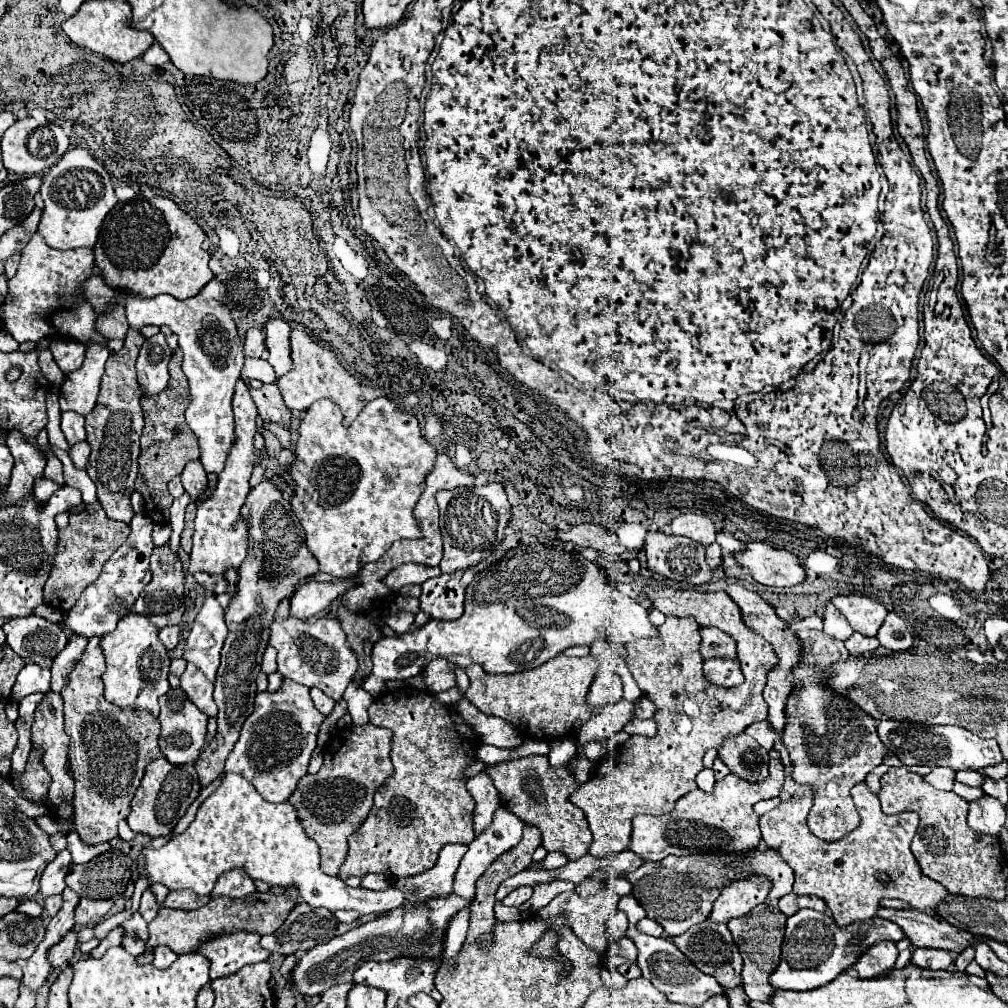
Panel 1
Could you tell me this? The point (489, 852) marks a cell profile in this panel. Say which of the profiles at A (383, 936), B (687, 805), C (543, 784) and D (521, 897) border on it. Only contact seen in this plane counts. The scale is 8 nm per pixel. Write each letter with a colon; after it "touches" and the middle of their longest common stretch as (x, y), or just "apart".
A: touches (460, 897)
B: apart
C: touches (513, 813)
D: apart

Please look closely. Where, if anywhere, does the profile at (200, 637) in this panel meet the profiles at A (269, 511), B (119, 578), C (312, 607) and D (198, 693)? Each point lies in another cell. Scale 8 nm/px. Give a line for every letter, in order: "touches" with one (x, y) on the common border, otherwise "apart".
A: touches (223, 644)
B: apart
C: apart
D: touches (200, 670)

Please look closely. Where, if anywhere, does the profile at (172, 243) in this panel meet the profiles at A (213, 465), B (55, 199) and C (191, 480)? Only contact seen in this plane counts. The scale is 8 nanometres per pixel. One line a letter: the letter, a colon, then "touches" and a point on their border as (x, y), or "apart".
A: touches (156, 294)
B: touches (101, 223)
C: apart

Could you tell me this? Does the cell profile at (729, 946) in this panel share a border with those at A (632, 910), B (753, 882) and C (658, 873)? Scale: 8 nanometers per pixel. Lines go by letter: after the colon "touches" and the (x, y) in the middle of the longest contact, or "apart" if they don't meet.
A: touches (695, 965)
B: touches (716, 922)
C: touches (688, 928)

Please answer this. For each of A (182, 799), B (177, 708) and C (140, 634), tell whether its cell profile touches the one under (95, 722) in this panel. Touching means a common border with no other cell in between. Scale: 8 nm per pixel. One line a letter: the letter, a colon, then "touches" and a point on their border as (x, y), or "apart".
A: touches (139, 784)
B: touches (159, 736)
C: touches (103, 688)

